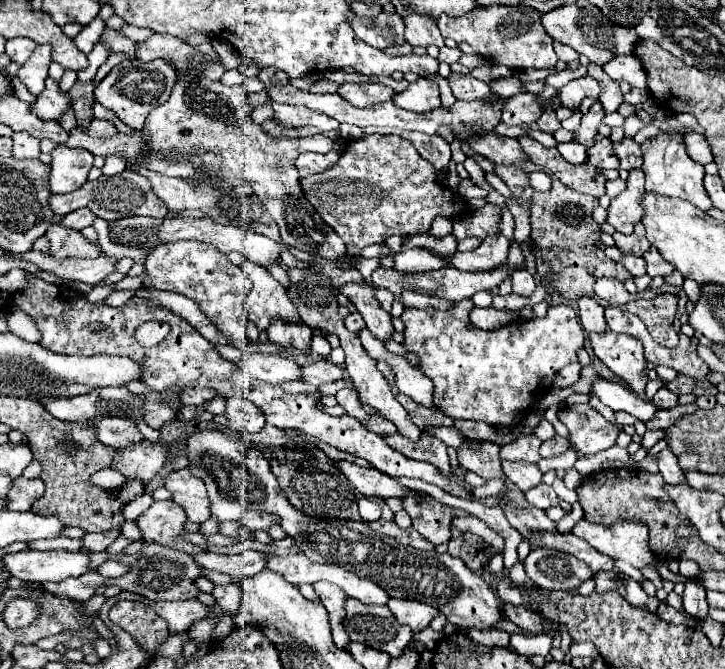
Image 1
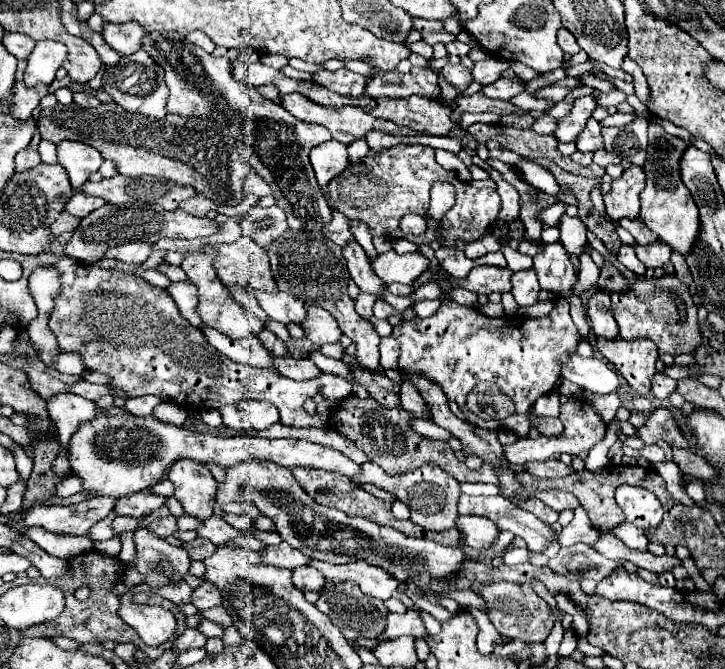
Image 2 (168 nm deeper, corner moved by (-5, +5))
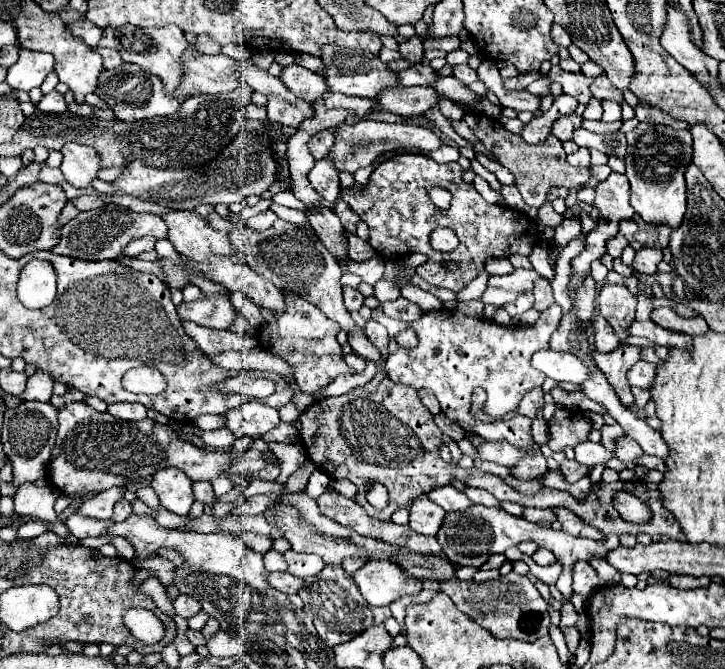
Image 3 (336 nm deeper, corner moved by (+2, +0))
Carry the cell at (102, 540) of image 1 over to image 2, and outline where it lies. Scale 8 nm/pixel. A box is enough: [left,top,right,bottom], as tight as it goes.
[112,517,142,535]

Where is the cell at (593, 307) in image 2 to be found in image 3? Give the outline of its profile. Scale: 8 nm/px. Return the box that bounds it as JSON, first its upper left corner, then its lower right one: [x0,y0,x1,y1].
[593,314,619,352]

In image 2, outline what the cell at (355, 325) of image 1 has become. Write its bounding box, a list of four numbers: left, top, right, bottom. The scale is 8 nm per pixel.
[356,293,376,319]

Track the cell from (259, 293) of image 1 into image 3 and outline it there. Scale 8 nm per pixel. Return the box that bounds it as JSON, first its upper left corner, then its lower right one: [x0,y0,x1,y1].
[161,210,237,262]

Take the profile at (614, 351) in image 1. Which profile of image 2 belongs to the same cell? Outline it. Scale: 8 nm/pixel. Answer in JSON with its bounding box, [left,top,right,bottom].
[596,337,658,397]

